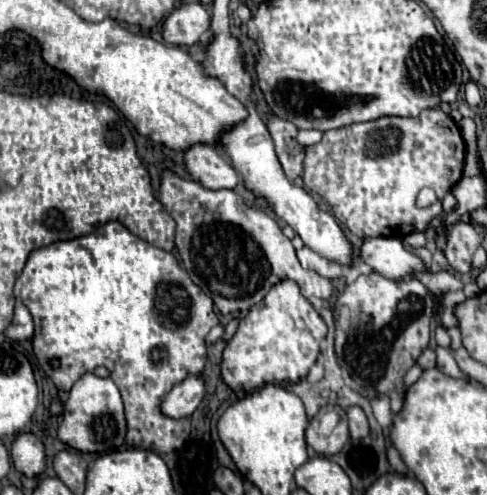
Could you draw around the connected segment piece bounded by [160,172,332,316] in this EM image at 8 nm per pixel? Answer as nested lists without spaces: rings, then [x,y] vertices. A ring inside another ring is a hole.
[[[164,172],[160,186],[160,202],[176,222],[176,248],[186,272],[190,274],[192,282],[196,282],[196,286],[200,286],[200,290],[204,290],[204,294],[208,294],[214,300],[214,304],[224,316],[236,312],[244,316],[254,304],[258,304],[268,294],[268,290],[274,284],[282,280],[294,280],[300,286],[304,298],[330,298],[332,282],[318,276],[312,270],[304,270],[296,258],[292,242],[282,234],[276,220],[272,220],[262,210],[248,208],[242,196],[234,190],[208,190],[198,182],[182,180],[172,172]]]

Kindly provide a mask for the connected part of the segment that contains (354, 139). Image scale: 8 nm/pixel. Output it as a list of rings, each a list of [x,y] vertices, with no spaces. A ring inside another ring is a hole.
[[[432,108],[422,110],[420,116],[416,118],[382,116],[372,122],[350,124],[338,130],[324,132],[318,144],[306,146],[302,180],[306,190],[320,194],[330,204],[336,220],[346,224],[352,234],[360,238],[378,238],[378,236],[404,238],[412,232],[426,232],[432,218],[444,214],[440,202],[428,208],[418,208],[416,196],[424,186],[428,186],[438,194],[438,198],[442,198],[460,180],[464,156],[466,144],[462,140],[460,128],[440,108]]]

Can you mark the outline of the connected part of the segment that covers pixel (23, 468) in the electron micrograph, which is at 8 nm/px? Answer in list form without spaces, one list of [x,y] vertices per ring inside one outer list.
[[[20,434],[12,444],[12,462],[18,472],[28,478],[46,472],[46,452],[44,444],[34,434]]]

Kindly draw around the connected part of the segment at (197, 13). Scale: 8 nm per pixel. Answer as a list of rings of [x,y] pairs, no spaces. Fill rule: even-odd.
[[[200,2],[176,8],[162,24],[162,38],[166,44],[192,46],[208,30],[210,16]]]

